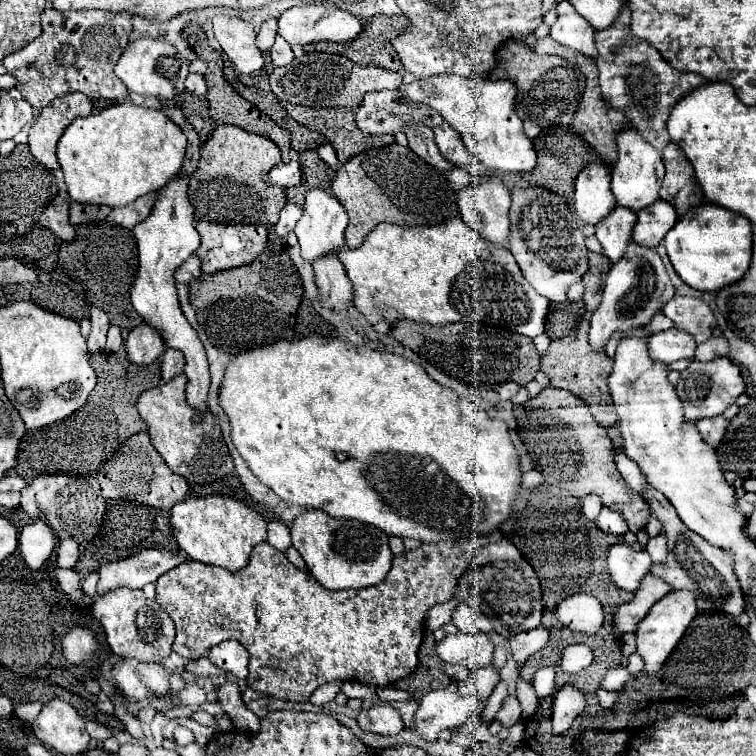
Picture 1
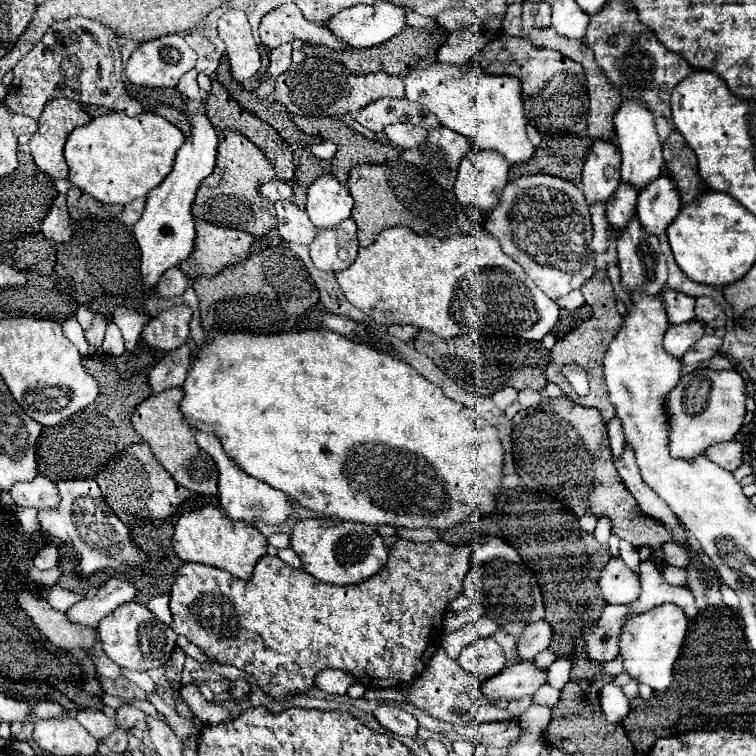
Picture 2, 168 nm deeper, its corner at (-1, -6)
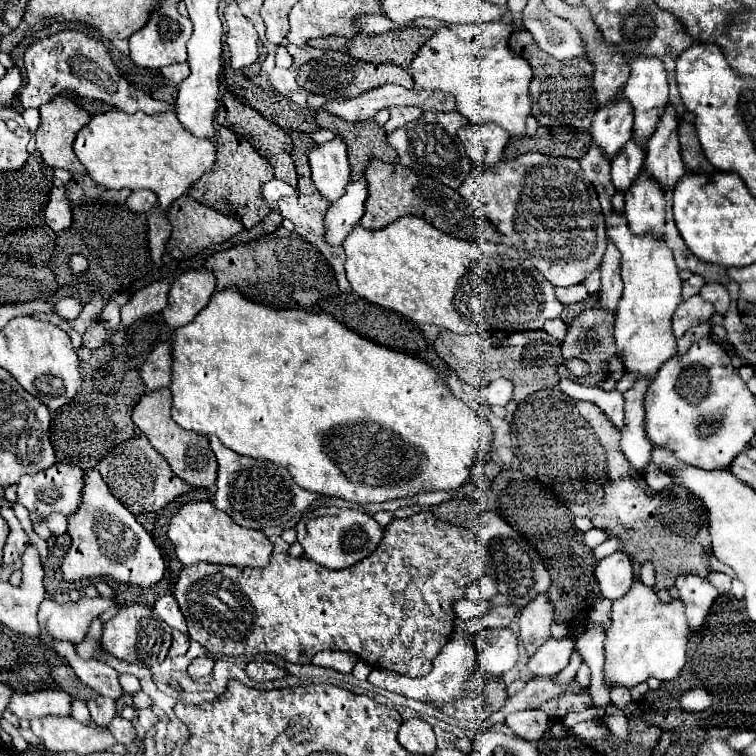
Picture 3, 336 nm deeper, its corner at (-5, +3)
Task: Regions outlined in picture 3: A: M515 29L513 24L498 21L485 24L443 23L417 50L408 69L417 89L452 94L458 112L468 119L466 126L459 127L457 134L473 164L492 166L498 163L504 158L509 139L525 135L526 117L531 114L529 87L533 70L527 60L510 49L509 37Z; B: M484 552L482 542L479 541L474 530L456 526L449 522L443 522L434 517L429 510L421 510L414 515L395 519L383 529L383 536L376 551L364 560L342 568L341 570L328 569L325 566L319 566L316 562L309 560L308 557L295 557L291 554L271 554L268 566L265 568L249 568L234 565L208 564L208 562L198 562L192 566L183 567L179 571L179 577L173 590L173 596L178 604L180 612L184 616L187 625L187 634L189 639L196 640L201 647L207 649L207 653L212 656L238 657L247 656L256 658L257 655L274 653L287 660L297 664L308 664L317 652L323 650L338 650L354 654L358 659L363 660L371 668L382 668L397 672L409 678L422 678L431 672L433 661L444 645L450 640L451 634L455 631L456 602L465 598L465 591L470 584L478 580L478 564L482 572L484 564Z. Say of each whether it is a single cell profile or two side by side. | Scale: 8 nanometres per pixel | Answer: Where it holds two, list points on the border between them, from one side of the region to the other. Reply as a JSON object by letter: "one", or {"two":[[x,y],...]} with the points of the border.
{"A":{"two":[[468,123],[470,121],[473,123],[494,121],[510,137]]},"B":"one"}

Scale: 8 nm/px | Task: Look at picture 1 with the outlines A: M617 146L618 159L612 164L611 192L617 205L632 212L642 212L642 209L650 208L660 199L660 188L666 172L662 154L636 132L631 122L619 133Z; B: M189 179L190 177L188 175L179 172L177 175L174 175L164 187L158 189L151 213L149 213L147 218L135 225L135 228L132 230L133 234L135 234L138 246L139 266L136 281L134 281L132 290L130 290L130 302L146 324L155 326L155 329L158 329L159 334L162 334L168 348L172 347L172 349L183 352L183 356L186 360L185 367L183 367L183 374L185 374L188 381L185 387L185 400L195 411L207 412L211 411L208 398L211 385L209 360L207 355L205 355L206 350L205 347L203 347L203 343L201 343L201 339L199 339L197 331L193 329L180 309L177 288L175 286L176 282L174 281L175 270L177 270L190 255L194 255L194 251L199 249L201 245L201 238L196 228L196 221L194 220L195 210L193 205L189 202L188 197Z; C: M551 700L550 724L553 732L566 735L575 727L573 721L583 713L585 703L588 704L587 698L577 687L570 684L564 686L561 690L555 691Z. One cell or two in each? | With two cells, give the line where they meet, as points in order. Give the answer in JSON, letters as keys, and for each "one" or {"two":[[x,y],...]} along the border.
{"A":"one","B":"one","C":"one"}

